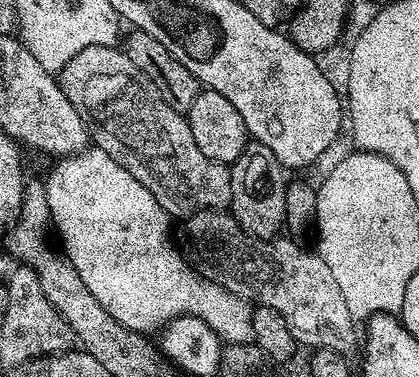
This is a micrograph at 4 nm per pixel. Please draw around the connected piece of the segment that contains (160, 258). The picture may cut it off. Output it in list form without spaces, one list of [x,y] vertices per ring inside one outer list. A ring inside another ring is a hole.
[[[86,148],[79,154],[71,157],[64,157],[62,161],[51,170],[51,175],[45,178],[47,187],[47,199],[49,200],[49,212],[51,213],[51,221],[53,223],[54,233],[57,235],[58,241],[61,243],[63,250],[67,253],[67,259],[73,264],[73,268],[77,268],[77,276],[81,276],[81,280],[85,284],[85,288],[89,288],[89,292],[93,292],[93,296],[97,296],[97,304],[101,304],[101,308],[105,308],[105,312],[109,312],[109,316],[113,316],[113,320],[121,322],[125,328],[130,330],[138,330],[140,332],[148,332],[147,330],[162,331],[174,318],[190,316],[199,318],[203,322],[209,324],[209,328],[213,328],[215,335],[224,343],[241,345],[250,343],[253,339],[253,320],[251,319],[252,307],[248,305],[242,298],[236,298],[233,294],[228,294],[222,286],[212,284],[205,278],[199,277],[198,273],[179,255],[177,247],[171,243],[171,225],[173,219],[161,208],[161,204],[157,204],[155,197],[149,192],[149,188],[145,188],[141,182],[138,182],[121,168],[119,164],[107,156],[105,152],[96,148]]]

